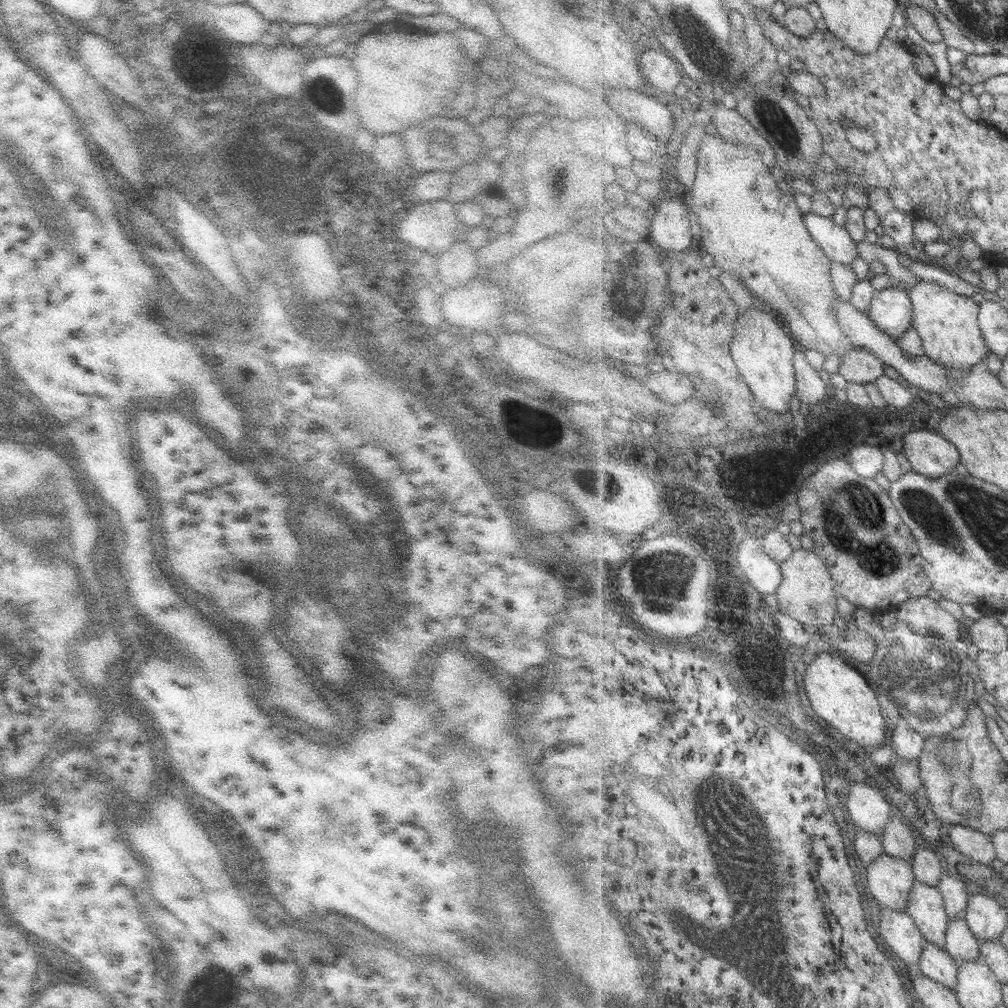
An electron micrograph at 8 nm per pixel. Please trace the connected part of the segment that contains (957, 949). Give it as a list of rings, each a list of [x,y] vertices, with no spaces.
[[[964,918],[951,920],[947,936],[946,950],[962,965],[982,957],[982,940],[974,934],[969,922]]]

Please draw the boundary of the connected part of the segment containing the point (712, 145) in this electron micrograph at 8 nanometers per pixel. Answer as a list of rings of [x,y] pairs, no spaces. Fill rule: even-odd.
[[[706,134],[699,146],[699,169],[696,180],[693,181],[694,190],[689,200],[690,209],[699,216],[703,232],[700,236],[702,246],[706,252],[715,258],[715,266],[721,268],[723,272],[730,272],[740,277],[740,280],[753,292],[760,303],[770,305],[770,309],[775,313],[781,314],[786,326],[793,331],[794,338],[798,339],[799,346],[808,350],[817,350],[825,356],[837,356],[842,362],[844,358],[855,346],[852,339],[845,333],[842,328],[838,314],[836,314],[835,302],[839,300],[839,292],[835,287],[832,274],[833,262],[826,251],[817,243],[817,239],[813,237],[809,226],[805,219],[805,213],[800,210],[796,204],[796,198],[790,198],[788,193],[780,188],[780,184],[776,182],[774,174],[770,172],[770,167],[765,163],[763,152],[756,147],[748,144],[735,143],[727,141],[720,134]]]

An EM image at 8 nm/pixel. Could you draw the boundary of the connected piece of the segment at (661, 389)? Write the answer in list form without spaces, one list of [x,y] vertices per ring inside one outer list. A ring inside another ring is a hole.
[[[664,370],[662,374],[656,372],[649,375],[644,385],[664,402],[672,402],[679,405],[684,400],[692,398],[696,394],[694,384],[689,376],[682,371]]]

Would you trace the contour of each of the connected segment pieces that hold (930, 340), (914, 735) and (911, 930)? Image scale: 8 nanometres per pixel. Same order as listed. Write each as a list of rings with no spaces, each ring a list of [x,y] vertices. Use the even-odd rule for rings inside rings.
[[[920,281],[909,292],[915,309],[914,328],[921,334],[926,355],[946,368],[974,368],[992,352],[980,328],[980,304],[935,282]]]
[[[901,717],[893,732],[892,747],[903,760],[919,760],[926,748],[927,739]]]
[[[883,908],[881,913],[880,939],[884,945],[898,956],[908,969],[919,973],[925,946],[929,940],[917,925],[915,918],[908,912],[900,912],[893,908]]]

